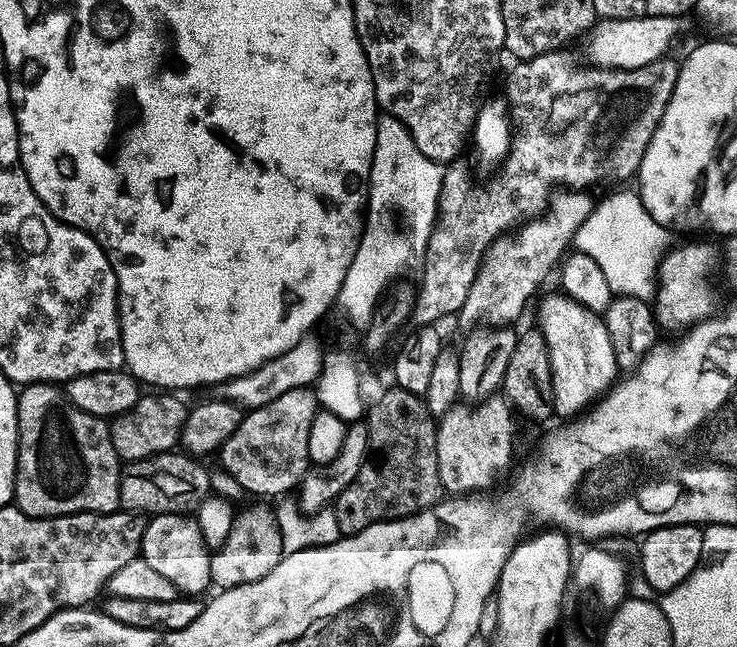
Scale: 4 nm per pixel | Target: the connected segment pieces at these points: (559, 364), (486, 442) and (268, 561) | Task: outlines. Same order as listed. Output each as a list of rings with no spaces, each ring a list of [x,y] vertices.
[[[560,290],[541,302],[538,327],[544,335],[552,367],[555,415],[574,418],[599,401],[617,379],[616,355],[614,346],[610,346],[610,334],[601,313],[591,312]]]
[[[493,394],[479,402],[458,402],[445,416],[439,417],[436,429],[440,486],[448,494],[474,494],[486,490],[496,475],[512,460],[512,416],[514,409],[503,395]]]
[[[252,502],[249,508],[240,508],[235,513],[235,520],[230,526],[230,532],[226,535],[226,540],[222,542],[219,548],[212,552],[212,561],[210,562],[210,574],[212,575],[212,584],[217,589],[223,590],[242,586],[246,582],[258,582],[258,578],[266,578],[274,566],[285,556],[283,550],[282,534],[279,532],[278,518],[271,507],[269,509],[264,502]]]

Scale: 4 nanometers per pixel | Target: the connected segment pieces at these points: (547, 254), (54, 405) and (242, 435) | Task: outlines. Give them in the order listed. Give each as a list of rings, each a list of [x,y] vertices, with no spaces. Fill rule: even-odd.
[[[584,190],[557,191],[549,199],[542,214],[521,223],[515,229],[516,237],[510,236],[512,234],[497,237],[484,251],[474,286],[470,286],[470,294],[466,294],[466,302],[460,307],[458,320],[467,326],[483,325],[484,316],[493,316],[496,319],[493,321],[500,326],[516,322],[512,320],[523,314],[528,299],[539,290],[540,283],[551,272],[553,275],[554,269],[575,241],[578,226],[582,226],[582,222],[586,222],[592,213],[594,200],[587,194]]]
[[[55,383],[25,384],[19,389],[16,398],[16,494],[15,507],[21,508],[28,516],[69,516],[75,512],[115,512],[120,508],[120,477],[122,475],[122,461],[114,450],[112,430],[107,419],[86,414],[86,410],[76,408],[68,401],[67,395],[60,392]]]
[[[311,387],[286,390],[282,398],[266,402],[266,406],[251,409],[244,420],[230,434],[218,453],[218,459],[224,463],[226,471],[240,488],[253,492],[253,497],[283,497],[291,493],[309,471],[308,443],[310,442],[310,424],[314,422],[318,411],[318,396]]]

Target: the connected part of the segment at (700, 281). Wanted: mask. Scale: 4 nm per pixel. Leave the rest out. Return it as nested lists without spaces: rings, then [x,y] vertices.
[[[686,244],[682,248],[676,249],[675,247],[661,261],[654,297],[654,319],[661,329],[680,328],[679,330],[684,330],[701,320],[709,319],[713,315],[712,288],[708,285],[708,275],[712,272],[712,258],[715,254],[717,257],[717,249],[715,252],[708,244]]]

